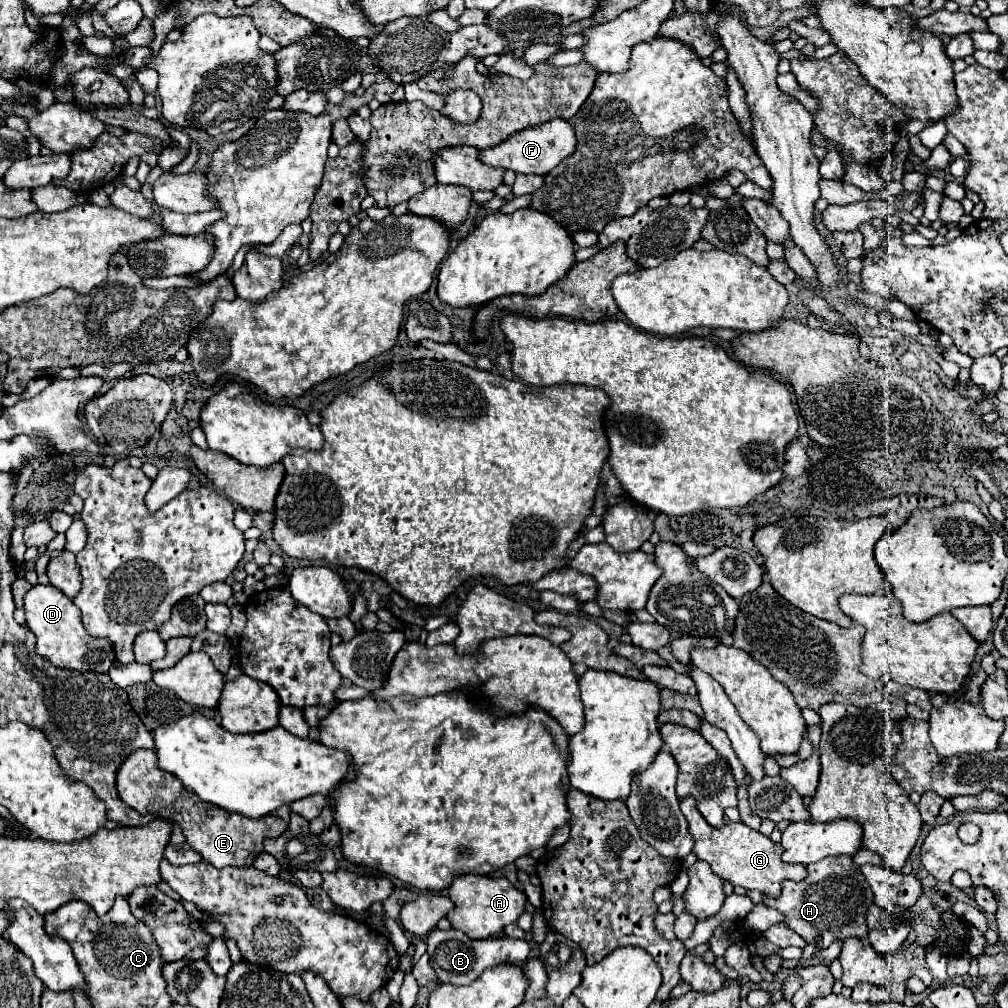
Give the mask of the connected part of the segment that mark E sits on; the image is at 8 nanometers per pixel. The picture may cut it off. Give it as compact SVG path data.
M133 751L117 771L115 777L119 799L141 815L153 813L163 819L177 821L183 829L187 843L201 853L201 857L213 867L247 867L261 853L261 845L265 837L279 837L287 829L287 823L279 817L263 817L263 819L247 819L243 815L227 813L219 807L203 809L203 803L195 799L189 791L183 791L183 785L173 775L159 771L155 767L155 751Z

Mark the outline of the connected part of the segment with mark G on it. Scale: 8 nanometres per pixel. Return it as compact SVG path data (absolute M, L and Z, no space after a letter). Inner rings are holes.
M693 797L679 799L679 809L689 823L689 833L693 837L693 853L697 855L697 859L709 863L711 869L723 881L729 881L731 885L741 885L745 889L757 889L765 895L779 895L779 885L783 879L793 879L793 881L805 879L807 873L805 867L785 863L781 859L783 847L779 843L773 843L759 831L753 831L751 827L743 823L733 823L729 819L725 819L725 825L721 829L711 827L697 811Z

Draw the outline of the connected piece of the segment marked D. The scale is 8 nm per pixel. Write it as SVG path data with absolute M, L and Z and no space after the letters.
M35 585L27 593L25 625L37 637L35 653L59 669L81 671L81 673L85 671L107 673L113 667L115 653L111 651L111 643L107 643L105 639L91 639L91 635L87 635L83 629L79 607L53 585Z

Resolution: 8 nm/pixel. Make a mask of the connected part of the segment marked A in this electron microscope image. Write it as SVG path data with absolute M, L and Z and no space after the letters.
M461 875L449 887L449 897L455 903L455 909L447 915L447 919L455 929L461 929L471 939L489 939L501 933L525 913L527 905L525 893L511 885L505 877L491 879L485 875Z

